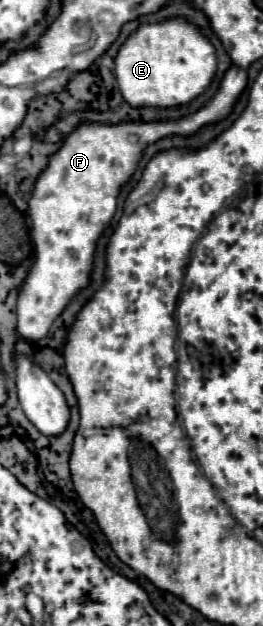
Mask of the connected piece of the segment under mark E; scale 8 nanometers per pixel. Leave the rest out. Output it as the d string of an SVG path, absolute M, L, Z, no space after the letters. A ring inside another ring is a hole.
M183 16L167 18L157 24L141 24L125 38L115 58L117 84L131 106L167 108L173 104L187 104L211 84L215 70L217 56L213 44Z

